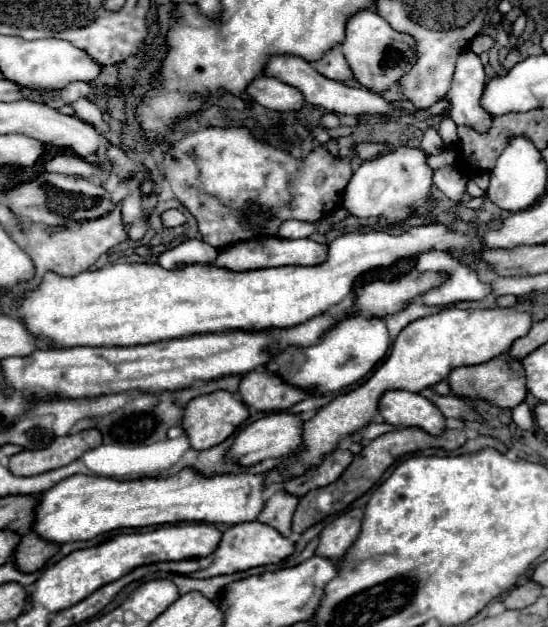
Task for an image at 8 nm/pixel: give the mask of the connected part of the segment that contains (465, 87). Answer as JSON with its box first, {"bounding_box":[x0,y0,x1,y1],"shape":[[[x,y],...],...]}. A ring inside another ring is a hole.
{"bounding_box":[447,50,493,132],"shape":[[[465,50],[459,54],[453,84],[447,92],[449,98],[449,116],[457,126],[473,128],[475,132],[489,132],[493,126],[493,114],[481,106],[481,96],[485,90],[487,78],[483,64],[477,54]]]}

